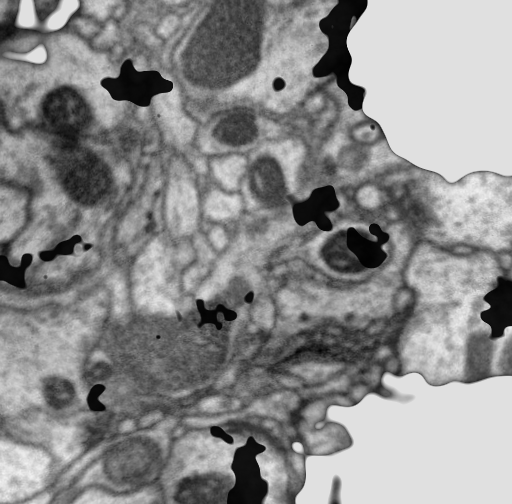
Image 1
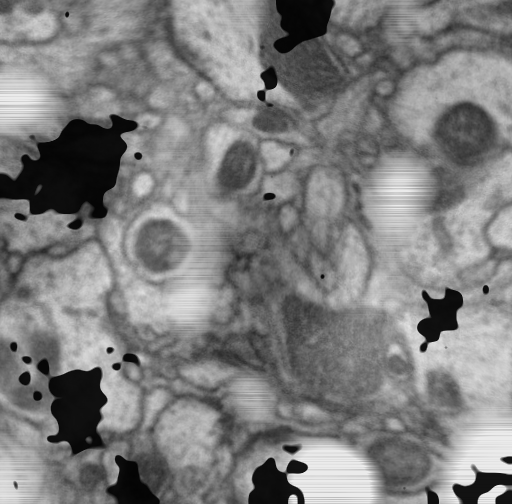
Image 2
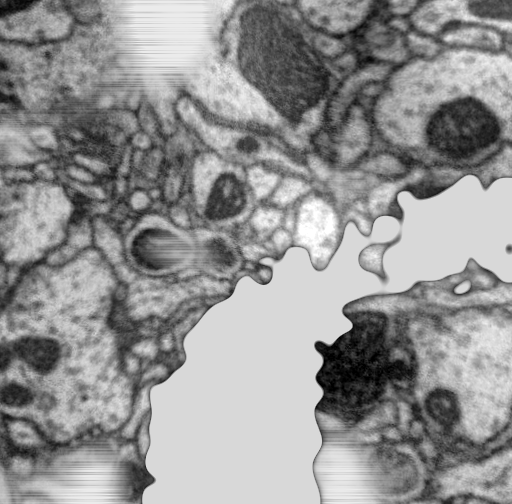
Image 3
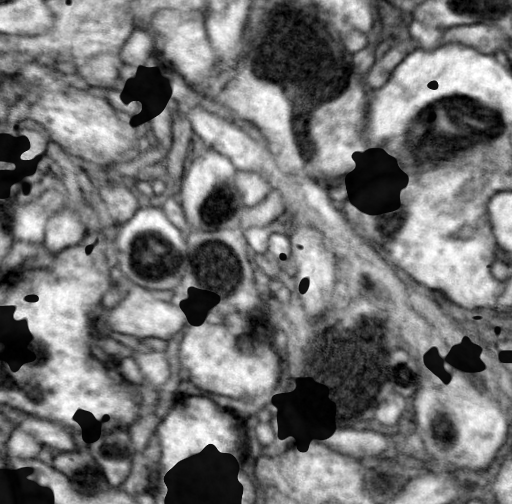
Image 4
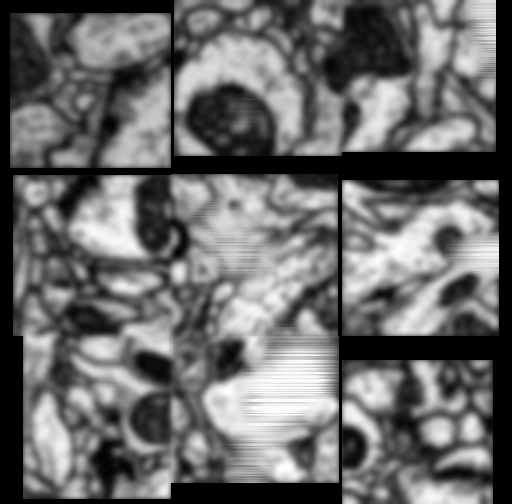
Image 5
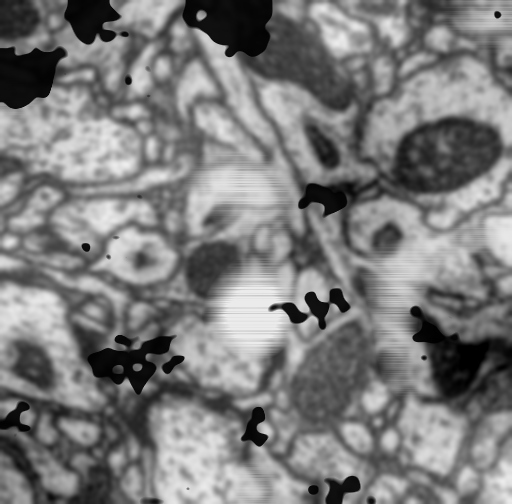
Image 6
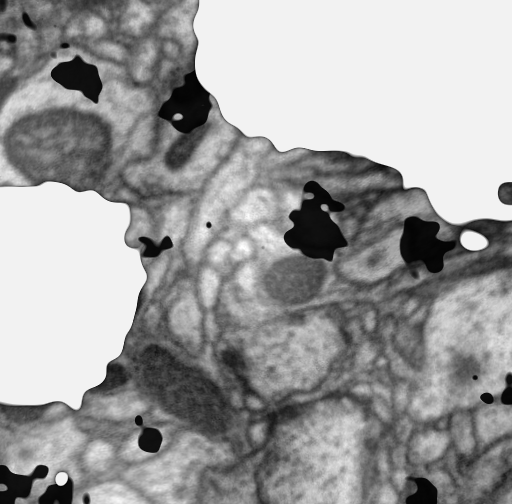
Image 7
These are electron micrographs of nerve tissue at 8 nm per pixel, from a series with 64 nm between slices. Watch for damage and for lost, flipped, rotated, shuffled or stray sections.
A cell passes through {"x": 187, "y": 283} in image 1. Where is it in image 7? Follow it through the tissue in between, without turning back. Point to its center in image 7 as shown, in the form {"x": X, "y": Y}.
{"x": 154, "y": 314}

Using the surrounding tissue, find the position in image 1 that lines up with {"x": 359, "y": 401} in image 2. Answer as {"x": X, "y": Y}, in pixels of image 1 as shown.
{"x": 155, "y": 400}

